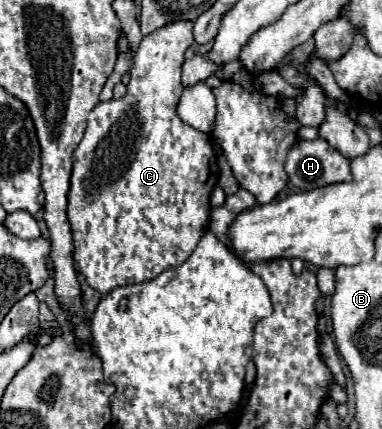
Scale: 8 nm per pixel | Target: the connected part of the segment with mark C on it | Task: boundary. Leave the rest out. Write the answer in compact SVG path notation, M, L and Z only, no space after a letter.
M180 21L180 23L168 23L166 27L152 31L150 35L142 37L142 43L134 55L132 61L132 69L130 69L130 81L128 81L128 91L122 99L110 99L104 103L98 103L90 115L88 115L88 127L86 133L78 145L78 149L74 151L74 167L72 167L72 177L70 177L70 191L68 191L68 207L66 207L66 215L68 215L68 223L70 223L70 231L72 231L72 245L74 245L74 267L76 271L80 271L88 285L94 287L96 291L100 291L102 295L108 295L112 289L116 287L124 287L124 285L134 285L134 283L142 283L148 279L158 277L164 269L176 267L180 263L184 263L192 251L196 249L198 241L202 239L202 235L208 229L210 223L210 193L218 183L218 163L216 163L216 153L214 153L214 143L212 137L208 133L196 131L194 127L186 125L178 115L176 115L176 103L182 95L182 83L180 83L180 71L182 71L182 63L184 63L184 51L192 45L194 37L192 37L192 23L190 21Z

